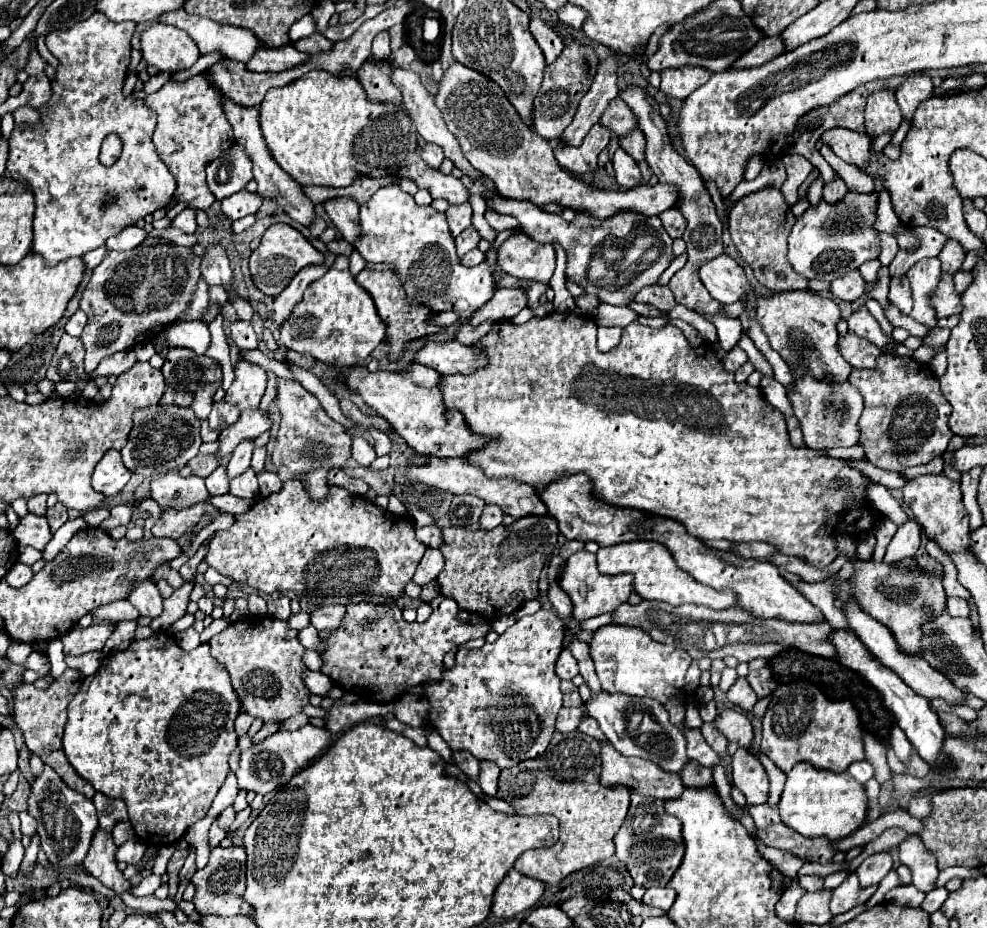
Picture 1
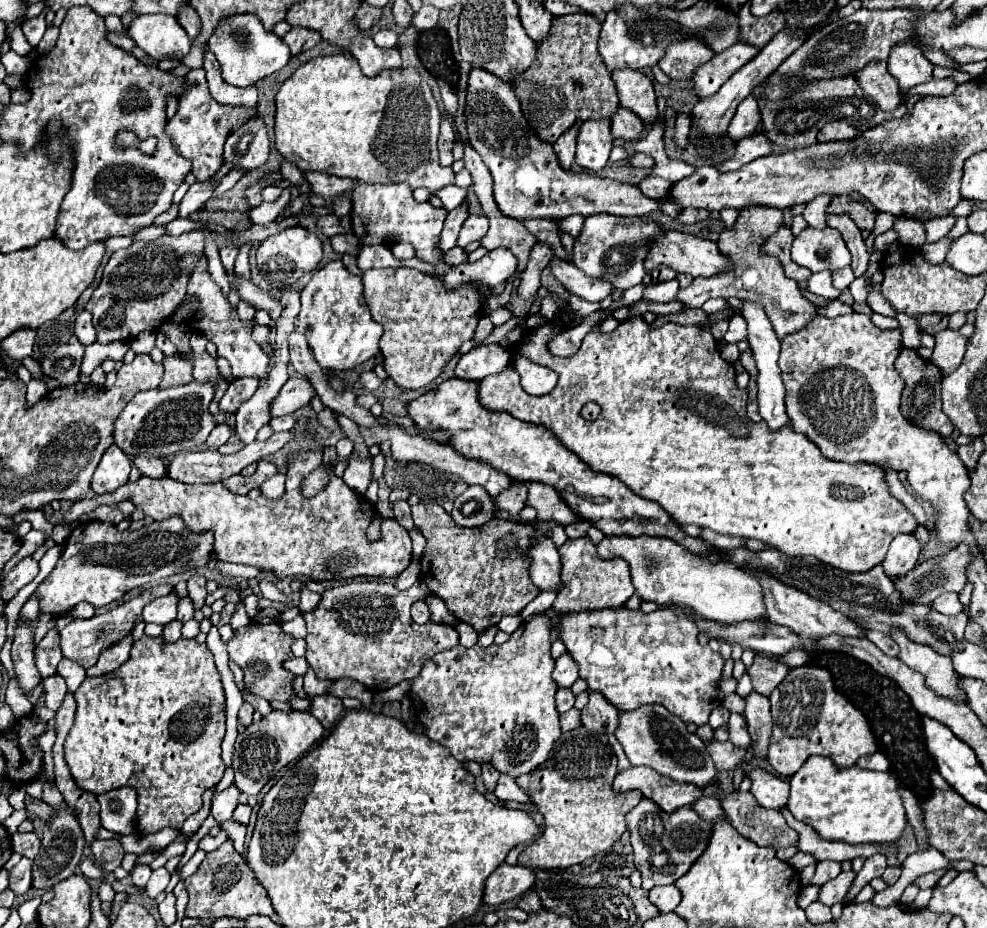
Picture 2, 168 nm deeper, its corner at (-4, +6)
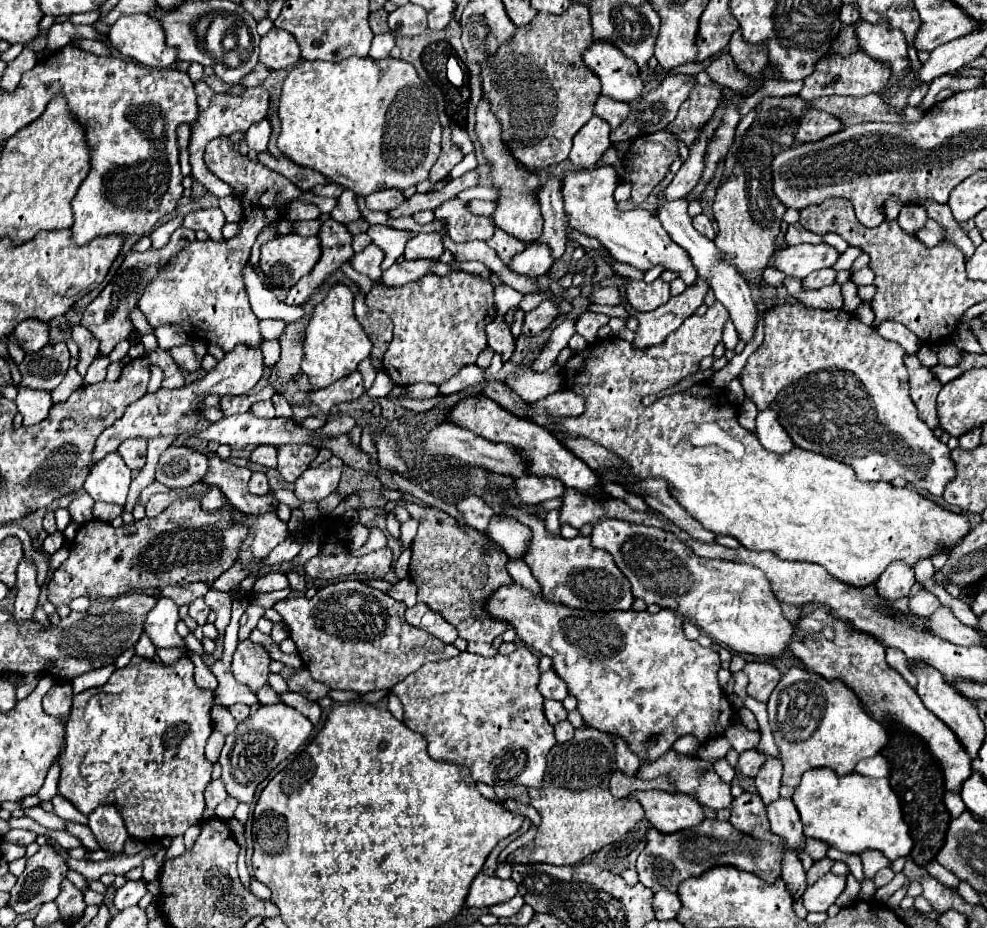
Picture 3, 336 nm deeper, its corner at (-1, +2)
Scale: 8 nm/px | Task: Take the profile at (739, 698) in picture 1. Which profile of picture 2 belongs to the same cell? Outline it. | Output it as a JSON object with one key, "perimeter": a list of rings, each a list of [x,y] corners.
{"perimeter":[[[750,692],[746,696],[746,710],[744,716],[748,720],[748,732],[754,744],[754,756],[766,758],[768,752],[768,738],[770,738],[770,702],[766,696],[758,692]]]}

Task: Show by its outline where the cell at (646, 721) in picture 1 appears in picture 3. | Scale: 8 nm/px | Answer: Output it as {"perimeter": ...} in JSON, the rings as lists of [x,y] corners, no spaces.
{"perimeter":[[[669,750],[657,762],[641,764],[639,776],[641,776],[641,780],[651,780],[651,778],[657,778],[657,776],[671,776],[671,780],[675,782],[677,790],[687,794],[687,796],[693,796],[701,806],[707,806],[707,808],[713,808],[713,810],[721,810],[721,808],[731,810],[733,796],[729,792],[729,784],[725,784],[715,774],[711,762],[705,762],[705,760],[699,760],[699,758],[691,758],[691,756],[681,756],[681,754],[673,752],[673,750]]]}

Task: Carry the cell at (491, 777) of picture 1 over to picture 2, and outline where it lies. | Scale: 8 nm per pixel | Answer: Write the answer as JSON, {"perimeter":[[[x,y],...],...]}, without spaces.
{"perimeter":[[[500,774],[494,794],[496,794],[500,800],[530,802],[530,796],[528,796],[528,794],[526,794],[522,788],[518,788],[518,786],[514,784],[514,778],[512,778],[512,776],[506,776],[506,774]]]}

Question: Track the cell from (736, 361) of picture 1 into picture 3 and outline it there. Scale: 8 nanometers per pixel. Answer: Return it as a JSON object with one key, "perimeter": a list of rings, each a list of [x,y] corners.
{"perimeter":[[[731,318],[728,319],[722,334],[722,342],[726,349],[734,350],[738,342],[738,333]]]}

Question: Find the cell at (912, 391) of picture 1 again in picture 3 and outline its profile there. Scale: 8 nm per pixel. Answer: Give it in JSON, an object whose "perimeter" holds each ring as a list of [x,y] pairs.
{"perimeter":[[[905,356],[905,366],[909,370],[909,386],[911,386],[911,398],[919,410],[919,418],[933,430],[939,428],[937,408],[935,400],[939,390],[943,388],[941,382],[935,378],[935,374],[925,368],[917,356]]]}

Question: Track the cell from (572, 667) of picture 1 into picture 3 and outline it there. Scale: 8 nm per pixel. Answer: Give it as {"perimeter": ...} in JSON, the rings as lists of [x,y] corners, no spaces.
{"perimeter":[[[547,670],[541,674],[537,690],[543,694],[543,698],[551,698],[551,700],[565,700],[569,694],[565,688],[565,682],[553,670]]]}

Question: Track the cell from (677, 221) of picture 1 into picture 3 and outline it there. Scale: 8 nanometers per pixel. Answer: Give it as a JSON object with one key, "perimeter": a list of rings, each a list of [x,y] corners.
{"perimeter":[[[703,214],[695,216],[695,218],[693,218],[693,226],[695,226],[695,230],[697,230],[699,234],[703,234],[705,238],[709,238],[709,240],[715,238],[715,230],[713,230],[711,220],[709,220],[707,216],[703,216]]]}

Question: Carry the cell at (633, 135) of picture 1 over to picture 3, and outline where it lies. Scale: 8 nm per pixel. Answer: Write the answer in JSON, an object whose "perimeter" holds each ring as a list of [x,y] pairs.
{"perimeter":[[[599,96],[599,100],[595,102],[593,114],[607,120],[611,124],[611,128],[617,128],[629,114],[629,104],[617,102],[617,100],[607,100],[607,96]]]}

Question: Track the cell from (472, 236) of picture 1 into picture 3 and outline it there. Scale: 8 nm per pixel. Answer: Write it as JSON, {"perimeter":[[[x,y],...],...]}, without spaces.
{"perimeter":[[[451,198],[434,210],[437,220],[447,222],[447,230],[453,242],[471,242],[471,240],[489,240],[495,230],[491,216],[479,216],[469,210],[469,204]]]}

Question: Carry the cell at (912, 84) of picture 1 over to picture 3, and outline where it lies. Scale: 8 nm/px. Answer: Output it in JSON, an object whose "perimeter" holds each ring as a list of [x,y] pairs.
{"perimeter":[[[859,18],[853,28],[859,46],[869,56],[887,62],[893,74],[899,74],[909,66],[907,42],[903,40],[903,34],[899,30],[887,28],[887,24],[867,24],[867,20],[863,18]]]}

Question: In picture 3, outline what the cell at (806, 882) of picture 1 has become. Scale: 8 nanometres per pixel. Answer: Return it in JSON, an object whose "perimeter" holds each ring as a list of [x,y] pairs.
{"perimeter":[[[823,858],[823,860],[817,860],[809,870],[807,870],[807,886],[811,886],[811,884],[815,884],[821,876],[825,876],[829,870],[831,870],[831,866],[833,866],[835,862],[831,860],[831,858]]]}

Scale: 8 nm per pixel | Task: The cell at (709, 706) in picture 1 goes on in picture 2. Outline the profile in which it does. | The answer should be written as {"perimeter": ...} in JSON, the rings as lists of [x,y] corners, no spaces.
{"perimeter":[[[718,706],[718,708],[714,708],[714,712],[710,714],[710,726],[716,730],[716,728],[720,728],[720,726],[724,726],[726,722],[728,722],[728,716],[730,716],[730,712],[724,708],[724,706]]]}

